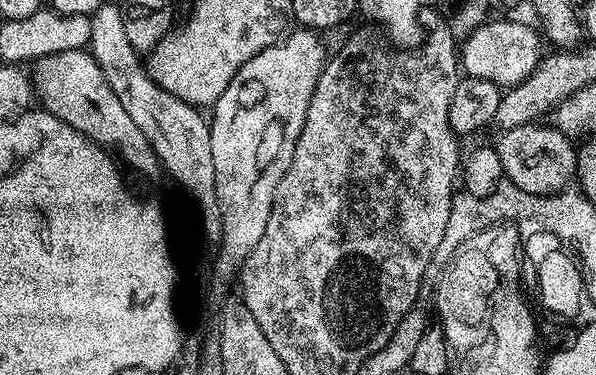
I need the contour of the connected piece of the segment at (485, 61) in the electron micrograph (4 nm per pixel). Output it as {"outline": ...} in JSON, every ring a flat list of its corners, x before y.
{"outline":[[487,20,461,42,462,73,472,78,484,78,500,88,517,86,539,67,539,42,540,35,525,24]]}

